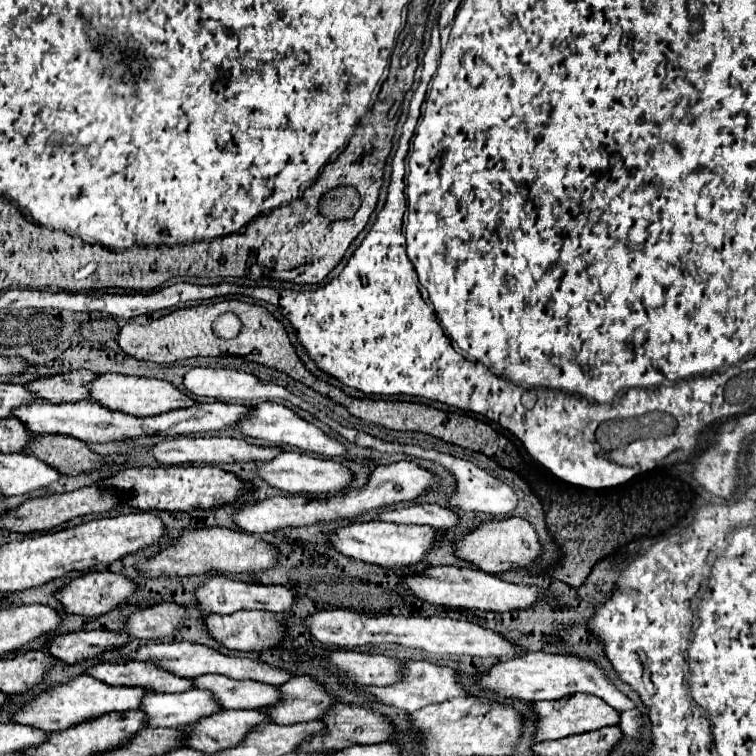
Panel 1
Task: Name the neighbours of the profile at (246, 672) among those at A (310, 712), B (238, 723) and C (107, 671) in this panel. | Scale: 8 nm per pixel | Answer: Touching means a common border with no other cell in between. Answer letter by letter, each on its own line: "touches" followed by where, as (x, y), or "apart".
A: touches (287, 680)
B: apart
C: touches (161, 668)

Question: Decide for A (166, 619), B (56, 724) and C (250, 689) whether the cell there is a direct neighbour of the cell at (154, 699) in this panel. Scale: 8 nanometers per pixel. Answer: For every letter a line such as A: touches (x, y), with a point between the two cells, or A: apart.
A: apart
B: touches (141, 700)
C: touches (209, 693)

